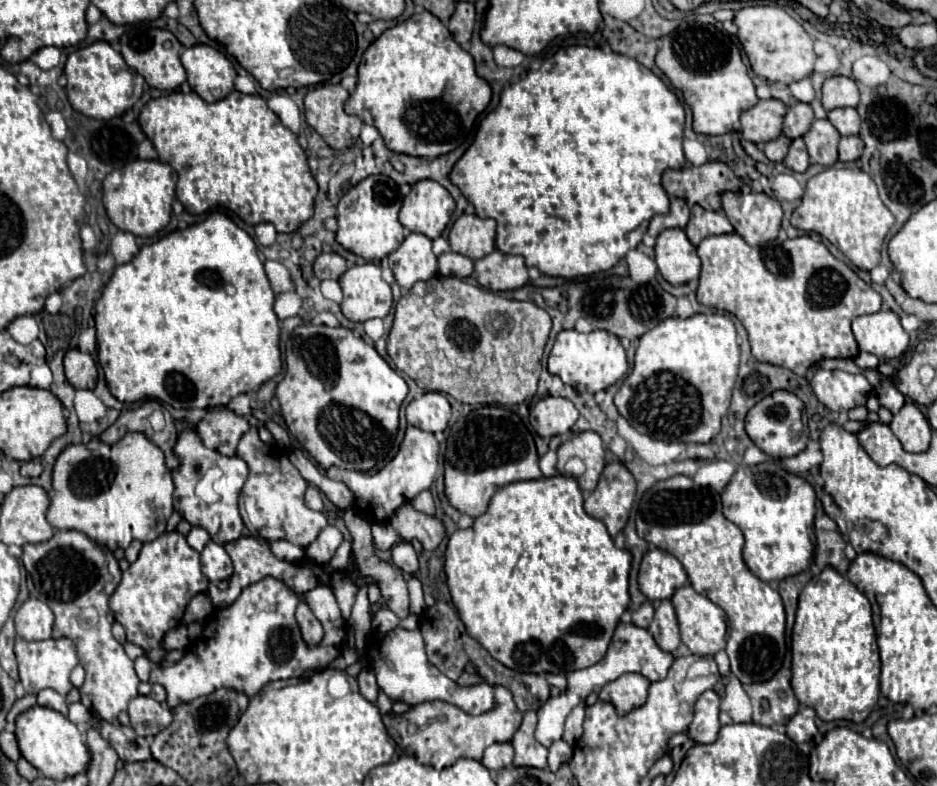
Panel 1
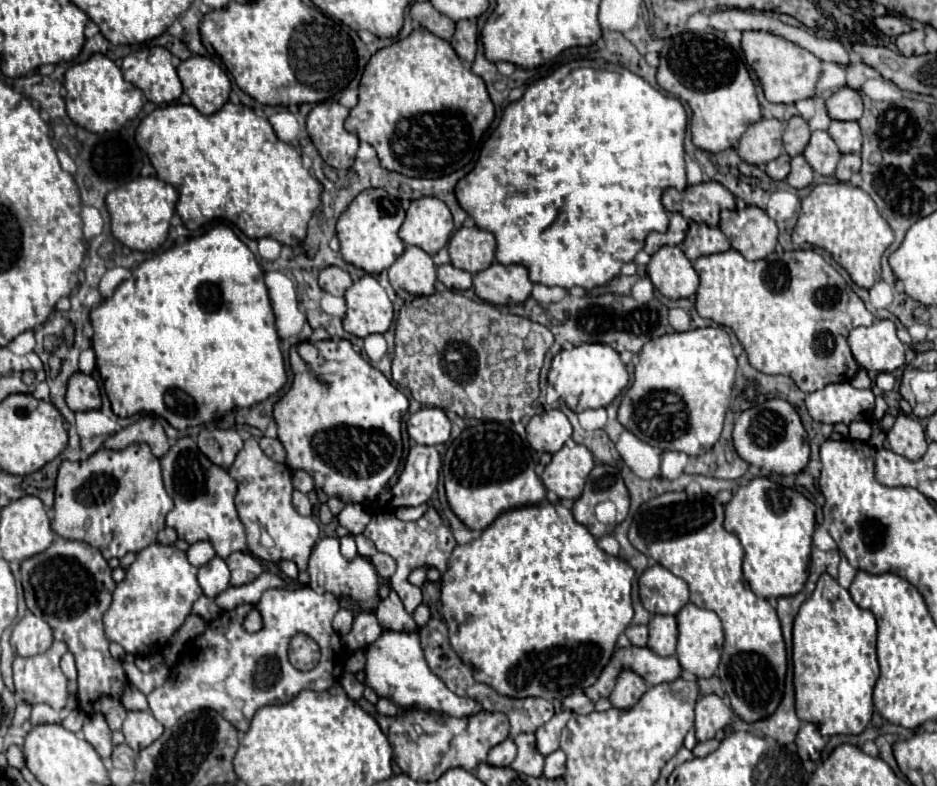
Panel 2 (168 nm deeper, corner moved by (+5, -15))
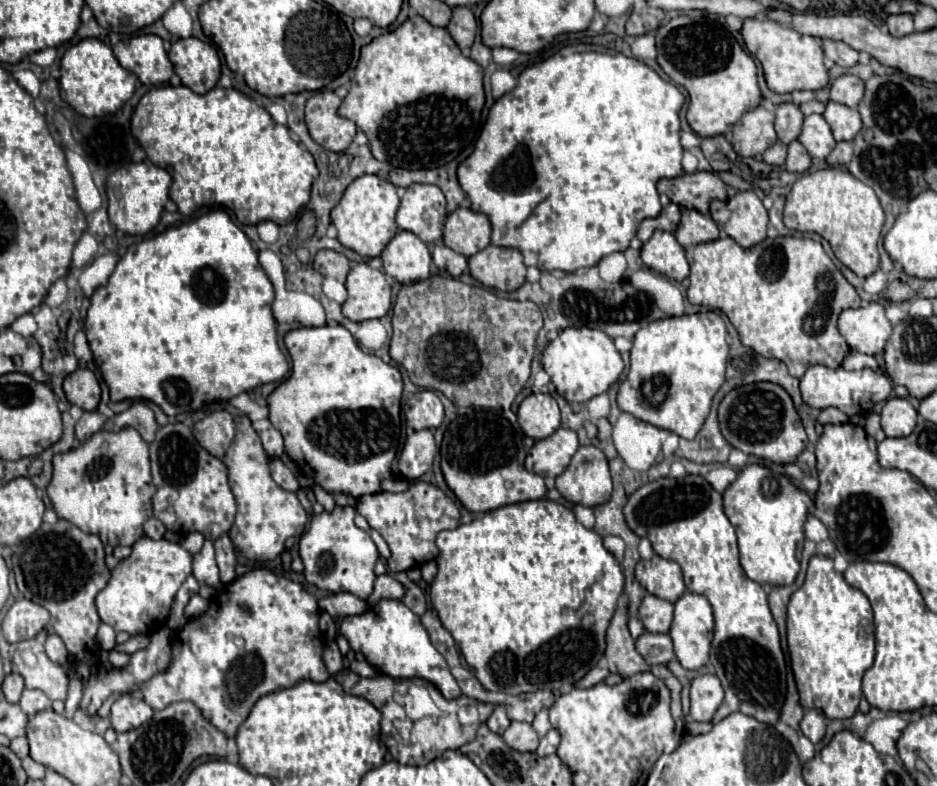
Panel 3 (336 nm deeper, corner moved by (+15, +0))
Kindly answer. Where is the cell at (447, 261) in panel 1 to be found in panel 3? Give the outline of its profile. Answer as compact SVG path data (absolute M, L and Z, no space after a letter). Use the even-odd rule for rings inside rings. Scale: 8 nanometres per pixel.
M438 242L438 244L434 246L434 250L432 250L432 260L434 260L434 264L436 264L440 270L444 270L446 274L450 274L450 276L454 276L454 278L458 278L458 276L468 268L466 256L450 250L450 248L448 248L446 244L442 244L442 242Z

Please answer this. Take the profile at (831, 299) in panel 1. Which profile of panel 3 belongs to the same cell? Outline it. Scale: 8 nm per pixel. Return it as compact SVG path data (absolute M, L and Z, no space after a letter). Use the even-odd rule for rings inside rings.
M724 236L688 248L686 258L690 264L688 300L692 304L722 310L738 330L744 346L766 358L782 360L792 372L792 376L802 378L804 372L816 364L838 368L850 352L850 346L838 332L836 322L842 310L860 308L860 296L856 294L854 286L842 276L842 272L834 266L820 242L810 238L778 236L774 240L766 238L764 242L744 250L732 238Z

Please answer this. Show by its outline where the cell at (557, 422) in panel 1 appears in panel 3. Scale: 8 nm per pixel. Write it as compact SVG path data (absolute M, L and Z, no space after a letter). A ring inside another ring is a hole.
M530 394L518 406L518 424L526 436L546 438L560 428L560 408L550 394Z

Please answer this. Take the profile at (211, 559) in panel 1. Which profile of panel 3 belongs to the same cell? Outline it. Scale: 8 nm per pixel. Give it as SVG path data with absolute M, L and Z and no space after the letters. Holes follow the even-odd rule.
M206 540L202 550L198 554L194 554L194 570L192 574L196 576L196 580L200 584L206 584L214 590L222 590L224 584L220 582L220 576L218 576L218 566L216 566L216 558L214 558L214 548L212 548L212 542Z

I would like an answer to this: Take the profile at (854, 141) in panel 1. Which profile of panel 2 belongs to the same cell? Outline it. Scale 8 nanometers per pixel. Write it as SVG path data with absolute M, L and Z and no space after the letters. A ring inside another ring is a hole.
M856 153L842 155L840 163L836 167L836 177L840 181L850 181L852 173L856 173L856 171L860 171L860 155L856 155Z

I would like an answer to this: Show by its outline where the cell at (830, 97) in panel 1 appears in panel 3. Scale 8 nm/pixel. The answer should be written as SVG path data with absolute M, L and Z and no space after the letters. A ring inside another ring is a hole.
M842 74L830 86L830 100L856 108L864 98L864 82L858 76Z

